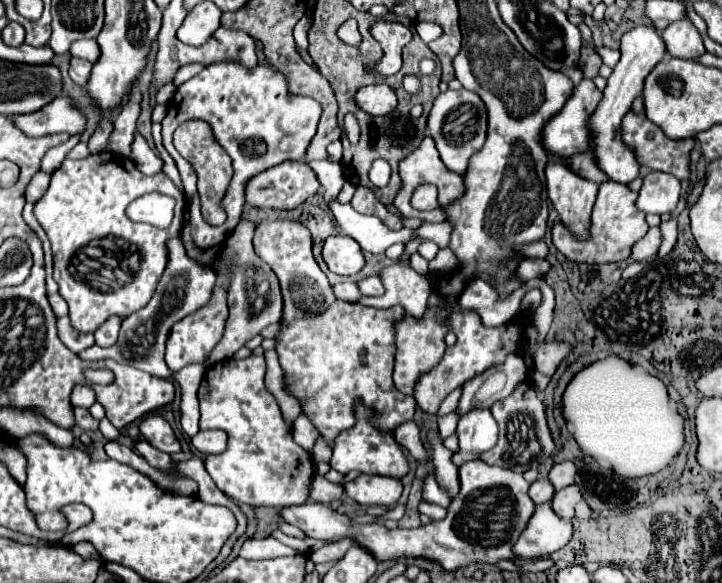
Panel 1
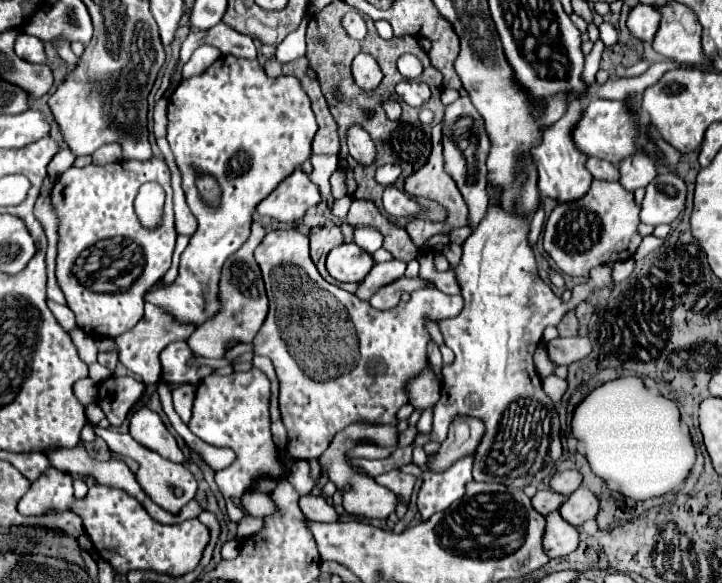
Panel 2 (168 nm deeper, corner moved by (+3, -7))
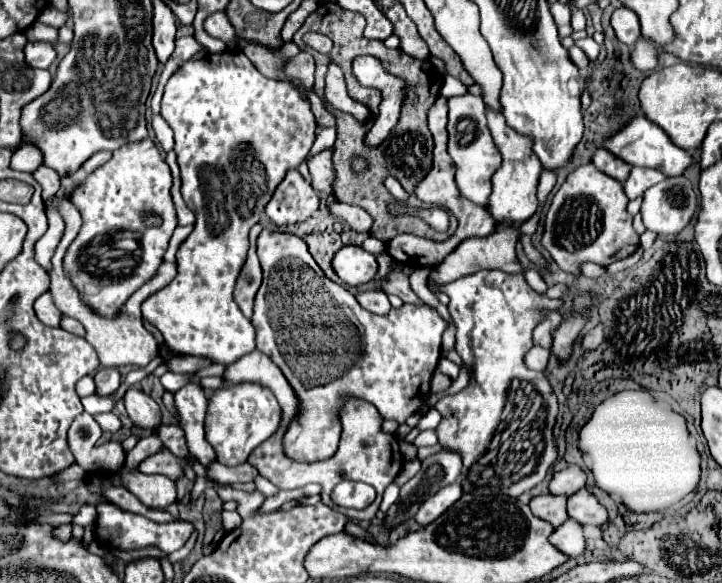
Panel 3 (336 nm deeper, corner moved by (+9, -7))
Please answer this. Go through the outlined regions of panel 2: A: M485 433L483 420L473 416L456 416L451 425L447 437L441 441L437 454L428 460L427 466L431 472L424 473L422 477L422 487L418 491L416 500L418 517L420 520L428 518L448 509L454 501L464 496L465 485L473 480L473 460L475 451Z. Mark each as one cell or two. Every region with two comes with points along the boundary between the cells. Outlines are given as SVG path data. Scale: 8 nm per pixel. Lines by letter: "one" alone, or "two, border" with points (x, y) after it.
A: two, border (474, 453), (461, 456), (441, 471), (431, 472)

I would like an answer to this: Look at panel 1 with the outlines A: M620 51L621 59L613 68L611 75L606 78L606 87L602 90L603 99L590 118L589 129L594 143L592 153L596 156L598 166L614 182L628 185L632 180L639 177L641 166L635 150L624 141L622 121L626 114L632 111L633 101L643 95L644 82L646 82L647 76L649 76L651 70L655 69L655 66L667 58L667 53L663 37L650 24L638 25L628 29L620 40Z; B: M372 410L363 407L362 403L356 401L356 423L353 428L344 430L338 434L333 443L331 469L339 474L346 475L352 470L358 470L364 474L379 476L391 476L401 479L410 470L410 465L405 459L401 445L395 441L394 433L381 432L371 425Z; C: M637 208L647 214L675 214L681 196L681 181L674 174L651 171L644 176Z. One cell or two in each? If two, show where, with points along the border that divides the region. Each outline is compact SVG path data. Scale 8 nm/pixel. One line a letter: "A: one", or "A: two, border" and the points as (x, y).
A: one
B: one
C: one

